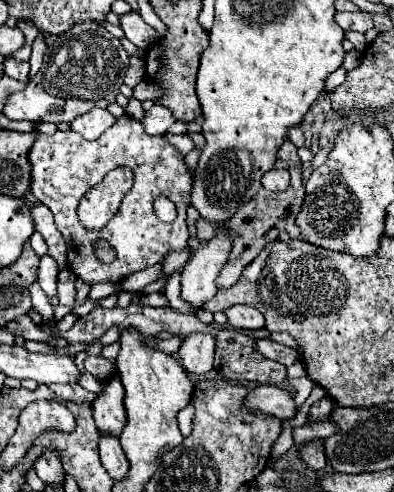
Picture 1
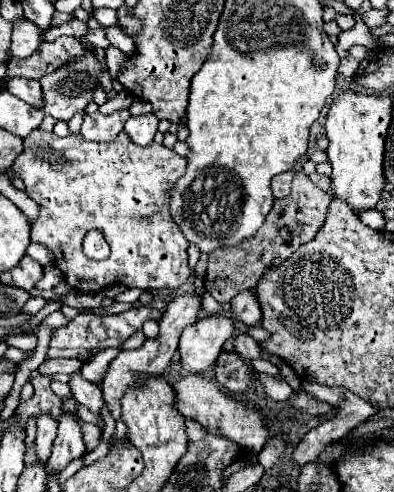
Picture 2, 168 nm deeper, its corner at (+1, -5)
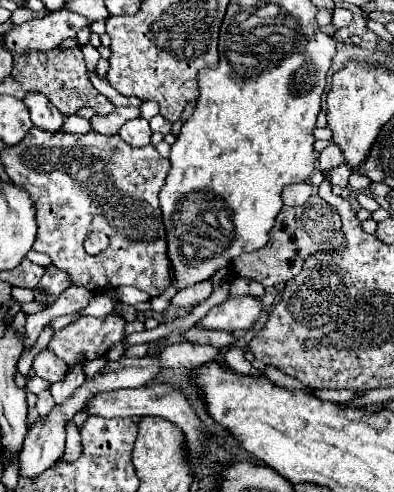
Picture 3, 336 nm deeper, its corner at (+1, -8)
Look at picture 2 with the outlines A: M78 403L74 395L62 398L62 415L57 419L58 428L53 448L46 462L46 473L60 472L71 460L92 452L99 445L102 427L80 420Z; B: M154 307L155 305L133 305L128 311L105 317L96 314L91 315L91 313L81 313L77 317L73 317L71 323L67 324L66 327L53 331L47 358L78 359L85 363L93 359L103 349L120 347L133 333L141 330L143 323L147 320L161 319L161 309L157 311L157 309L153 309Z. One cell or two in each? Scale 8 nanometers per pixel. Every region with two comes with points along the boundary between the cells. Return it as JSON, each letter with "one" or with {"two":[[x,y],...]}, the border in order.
{"A":{"two":[[80,420],[82,441],[86,451]]},"B":"one"}

